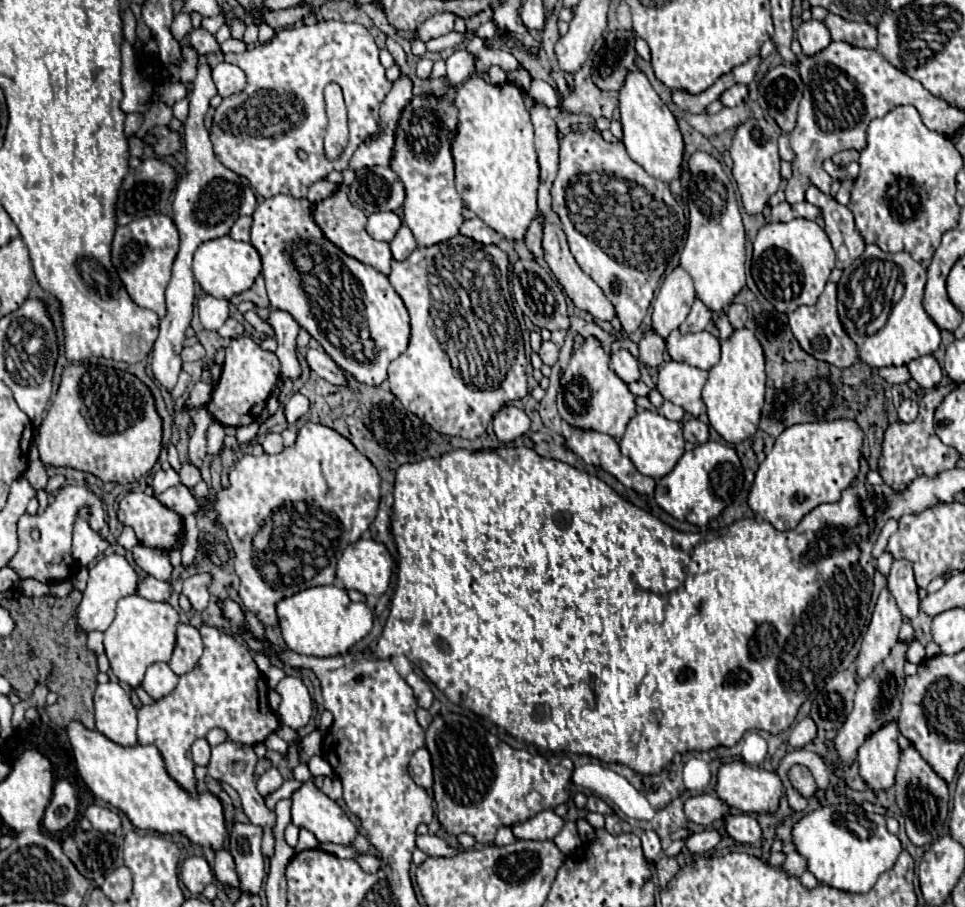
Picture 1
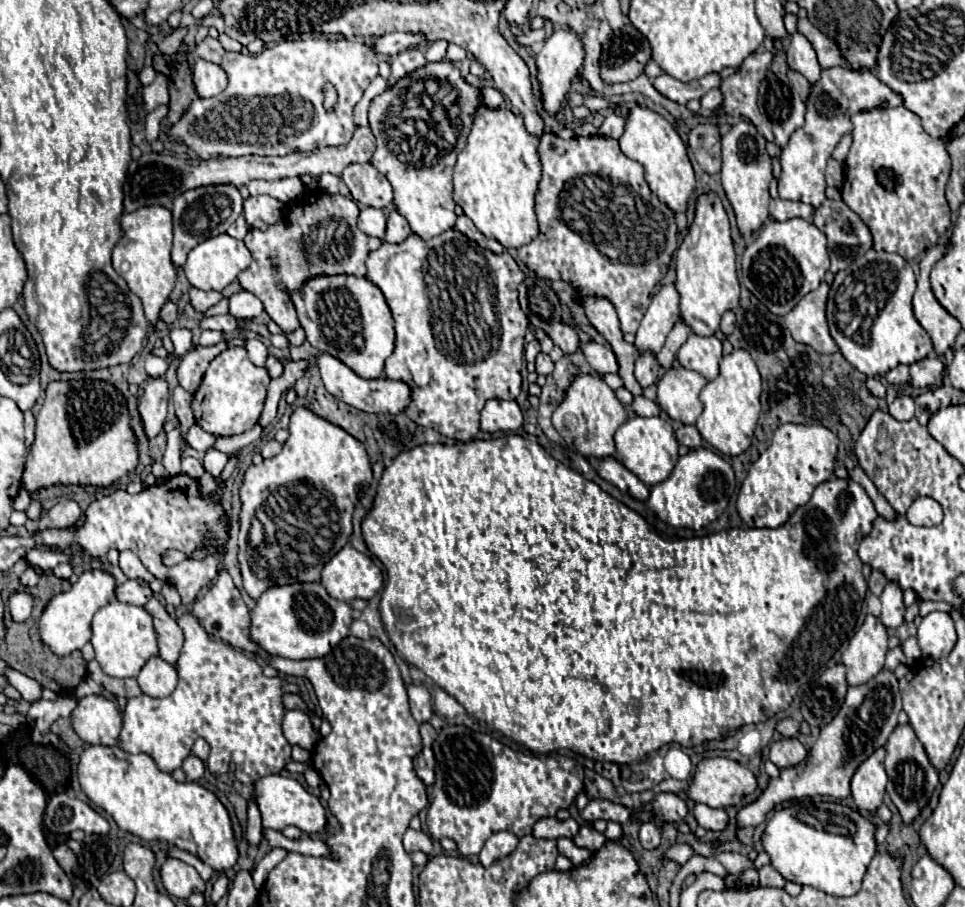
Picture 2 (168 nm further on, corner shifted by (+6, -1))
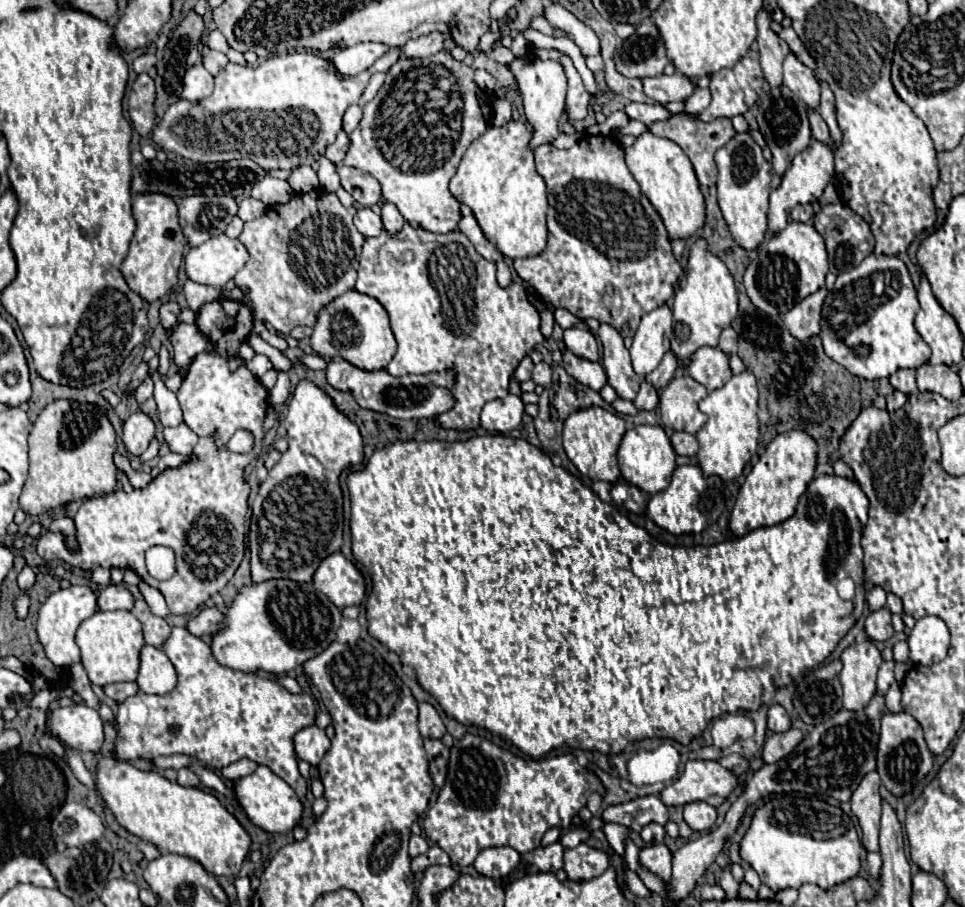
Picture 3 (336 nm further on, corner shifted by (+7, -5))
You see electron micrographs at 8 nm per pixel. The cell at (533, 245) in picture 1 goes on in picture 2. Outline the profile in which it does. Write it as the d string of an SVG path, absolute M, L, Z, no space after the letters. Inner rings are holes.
M544 133L538 145L538 157L542 163L542 179L536 193L540 233L518 249L518 257L544 279L564 279L584 293L608 297L618 311L622 333L634 333L648 309L652 289L662 279L662 267L666 273L672 253L678 247L674 211L652 195L644 179L644 167L628 159L616 139L602 135L562 139L554 133Z

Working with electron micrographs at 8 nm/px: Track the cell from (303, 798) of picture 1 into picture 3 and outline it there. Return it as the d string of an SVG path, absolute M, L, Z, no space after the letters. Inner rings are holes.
M259 765L251 775L235 779L233 793L235 793L239 807L249 817L249 821L267 833L285 833L285 831L293 829L301 819L303 805L297 799L295 791L283 779L279 779L269 767Z

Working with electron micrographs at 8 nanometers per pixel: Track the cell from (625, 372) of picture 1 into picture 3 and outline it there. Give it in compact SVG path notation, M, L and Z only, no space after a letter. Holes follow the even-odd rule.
M569 327L563 331L563 343L577 357L581 355L583 359L599 361L599 345L591 331L579 329L579 327Z

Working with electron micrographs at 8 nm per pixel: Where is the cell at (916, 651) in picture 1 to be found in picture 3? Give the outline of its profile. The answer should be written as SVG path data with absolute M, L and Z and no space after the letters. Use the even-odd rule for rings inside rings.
M885 661L881 667L879 667L879 673L877 673L877 693L879 695L885 695L889 685L895 681L893 679L893 661Z

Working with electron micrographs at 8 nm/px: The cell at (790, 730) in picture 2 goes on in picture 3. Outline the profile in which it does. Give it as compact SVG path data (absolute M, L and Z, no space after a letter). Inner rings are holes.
M771 705L769 713L767 713L767 727L773 733L781 733L787 731L791 727L791 719L785 713L785 709L781 705Z

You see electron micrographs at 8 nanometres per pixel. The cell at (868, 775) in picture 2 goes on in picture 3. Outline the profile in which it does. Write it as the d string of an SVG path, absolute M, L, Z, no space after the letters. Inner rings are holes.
M877 771L863 777L859 787L853 791L851 809L859 821L863 833L863 845L867 851L879 851L879 819L881 819L881 779Z

